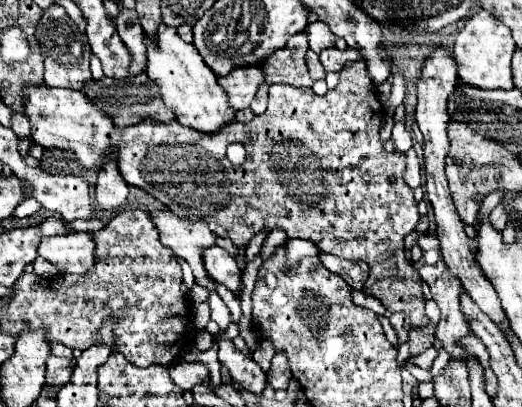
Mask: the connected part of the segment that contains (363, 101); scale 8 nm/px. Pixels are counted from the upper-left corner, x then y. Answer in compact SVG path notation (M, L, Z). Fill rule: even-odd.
M346 63L338 85L324 97L318 97L312 89L296 89L282 83L270 85L268 95L270 103L264 115L256 115L250 123L228 123L214 135L202 135L200 131L182 127L178 121L154 123L150 119L118 129L104 111L74 89L26 85L22 103L34 143L74 151L86 169L100 167L106 161L104 157L114 153L120 173L130 185L154 195L164 207L180 217L206 221L214 235L232 239L234 247L246 247L262 227L282 227L288 237L310 239L322 253L332 253L342 259L408 263L404 257L404 237L416 227L420 215L412 189L402 179L406 157L398 151L384 153L380 141L382 101L366 73L366 63ZM234 141L246 143L248 149L248 159L242 167L234 167L226 159L226 147ZM390 175L396 177L394 183L388 181Z

